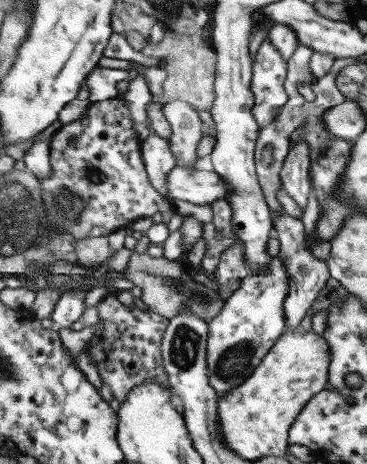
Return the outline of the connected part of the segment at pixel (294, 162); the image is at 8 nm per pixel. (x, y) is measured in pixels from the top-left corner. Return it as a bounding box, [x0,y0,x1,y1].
[281,141,311,217]

